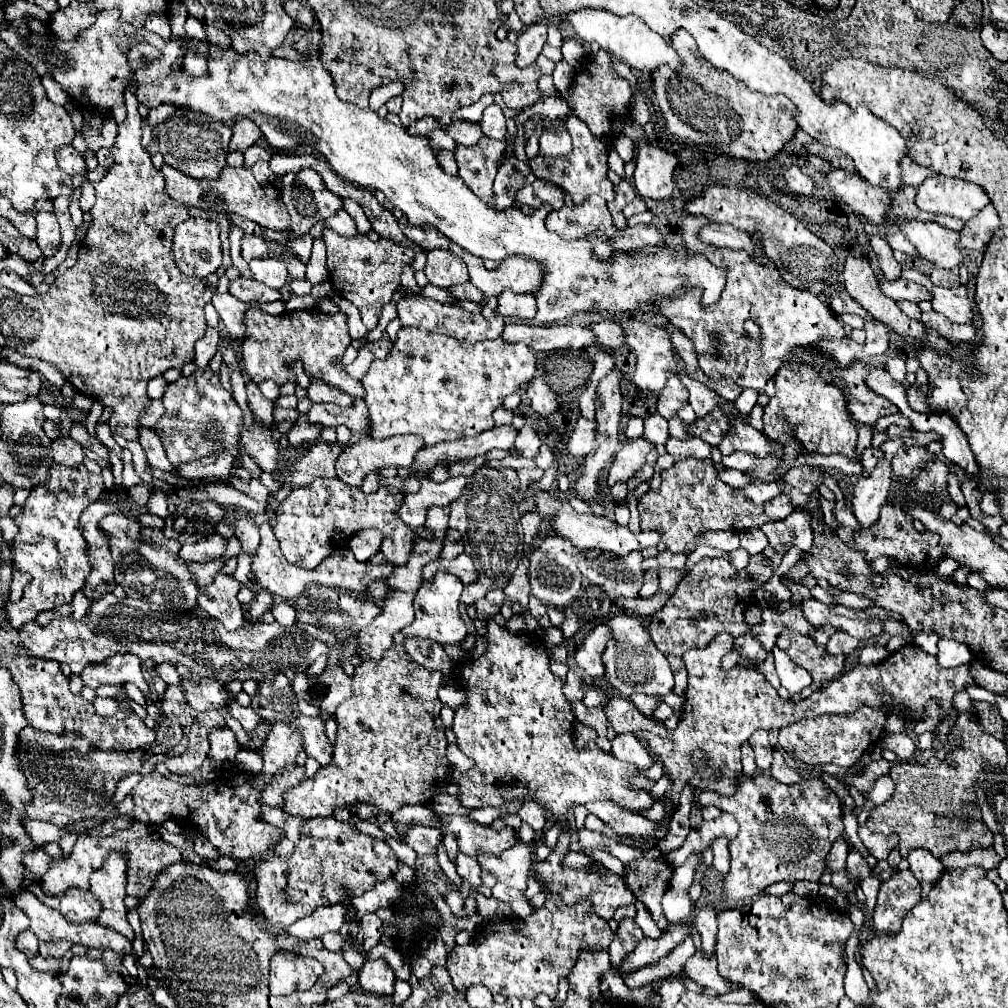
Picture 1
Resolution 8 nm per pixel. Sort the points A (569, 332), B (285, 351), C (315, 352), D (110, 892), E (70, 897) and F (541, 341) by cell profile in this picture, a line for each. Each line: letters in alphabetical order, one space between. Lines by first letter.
A F
B C
D
E

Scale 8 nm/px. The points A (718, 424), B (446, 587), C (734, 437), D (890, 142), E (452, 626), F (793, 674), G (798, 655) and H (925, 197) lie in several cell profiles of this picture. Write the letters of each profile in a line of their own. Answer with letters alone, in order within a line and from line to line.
A
B E
C
D
F
G
H

